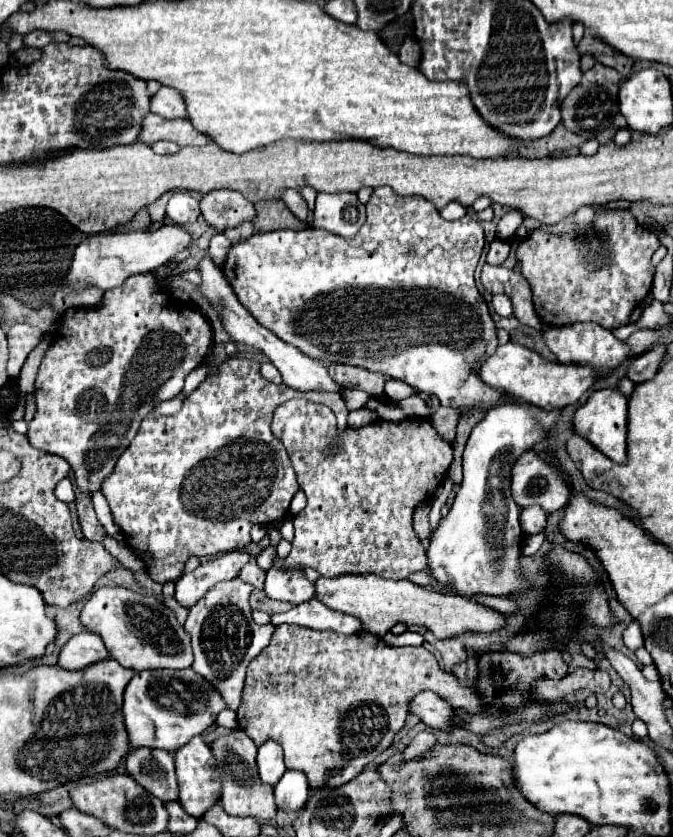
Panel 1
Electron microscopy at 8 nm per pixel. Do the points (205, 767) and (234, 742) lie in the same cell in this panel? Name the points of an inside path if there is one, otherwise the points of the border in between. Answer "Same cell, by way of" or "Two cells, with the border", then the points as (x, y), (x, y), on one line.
Two cells, with the border (210, 747), (214, 760), (216, 761), (216, 768), (218, 774), (220, 774), (221, 780), (221, 792), (218, 794), (218, 803)

